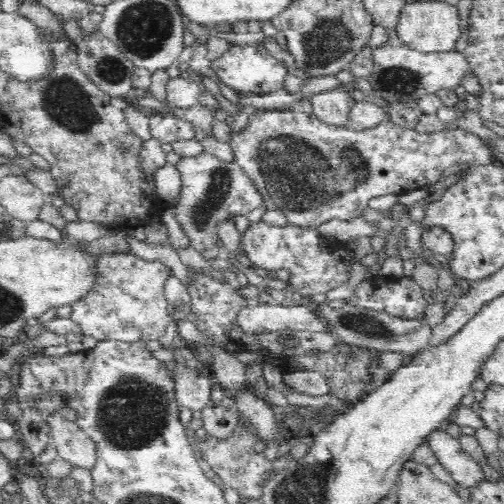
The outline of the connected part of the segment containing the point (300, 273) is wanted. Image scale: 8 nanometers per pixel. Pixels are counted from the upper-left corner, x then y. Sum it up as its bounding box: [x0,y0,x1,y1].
[240,220,352,300]

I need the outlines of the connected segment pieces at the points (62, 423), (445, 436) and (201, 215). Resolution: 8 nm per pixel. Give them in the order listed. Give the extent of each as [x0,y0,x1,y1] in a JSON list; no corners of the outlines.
[[46,412,96,470],[428,427,484,489],[171,151,264,260]]

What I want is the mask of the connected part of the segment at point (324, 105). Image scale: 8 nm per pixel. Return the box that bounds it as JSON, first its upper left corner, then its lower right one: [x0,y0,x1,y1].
[309,86,355,127]

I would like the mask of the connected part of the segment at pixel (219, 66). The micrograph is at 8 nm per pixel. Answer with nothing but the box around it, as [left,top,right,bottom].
[210,44,289,94]

